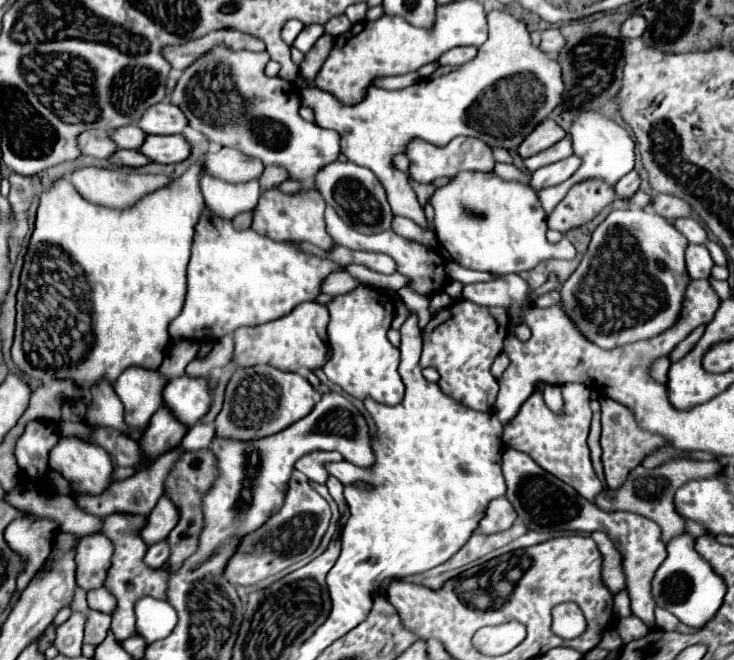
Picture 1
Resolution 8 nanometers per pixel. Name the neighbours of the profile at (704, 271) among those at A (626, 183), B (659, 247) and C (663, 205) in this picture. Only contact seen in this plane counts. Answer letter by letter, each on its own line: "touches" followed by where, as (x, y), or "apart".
A: apart
B: touches (685, 263)
C: apart

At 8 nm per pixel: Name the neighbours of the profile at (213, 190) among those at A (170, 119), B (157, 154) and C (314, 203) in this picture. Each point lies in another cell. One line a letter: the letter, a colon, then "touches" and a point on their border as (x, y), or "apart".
A: apart
B: apart
C: touches (257, 200)

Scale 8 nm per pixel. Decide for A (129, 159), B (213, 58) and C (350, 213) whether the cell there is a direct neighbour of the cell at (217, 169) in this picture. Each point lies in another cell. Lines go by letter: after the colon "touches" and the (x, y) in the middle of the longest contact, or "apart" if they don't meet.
A: apart
B: touches (244, 152)
C: apart

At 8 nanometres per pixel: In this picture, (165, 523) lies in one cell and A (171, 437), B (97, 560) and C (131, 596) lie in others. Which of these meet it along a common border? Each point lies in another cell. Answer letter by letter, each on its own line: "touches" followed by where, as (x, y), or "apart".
A: apart
B: apart
C: touches (140, 533)

